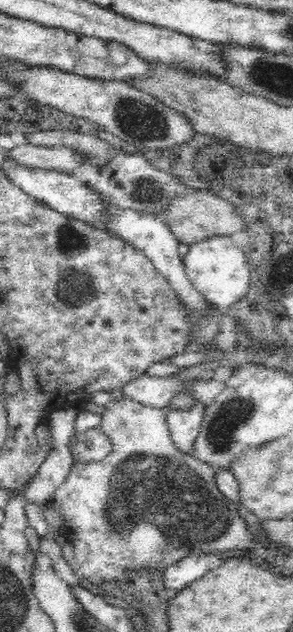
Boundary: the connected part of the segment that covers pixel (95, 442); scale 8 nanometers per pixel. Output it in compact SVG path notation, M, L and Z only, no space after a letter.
M97 426L86 432L77 433L72 441L71 450L79 461L96 463L111 453L112 443L103 429Z

